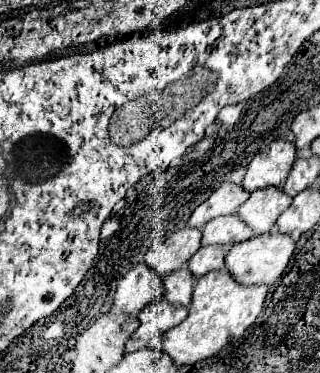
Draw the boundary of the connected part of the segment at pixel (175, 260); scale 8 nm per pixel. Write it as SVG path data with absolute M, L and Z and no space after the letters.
M184 227L172 233L164 243L154 243L146 253L146 263L164 279L168 273L186 267L188 259L200 249L202 231Z

